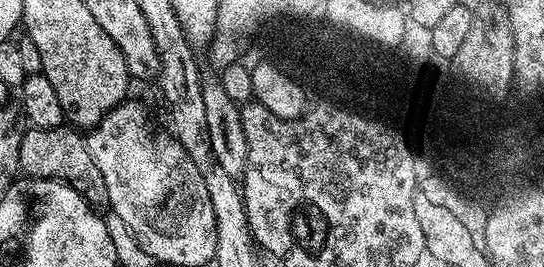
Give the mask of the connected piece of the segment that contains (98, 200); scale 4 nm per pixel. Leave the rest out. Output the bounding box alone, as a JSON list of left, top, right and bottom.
[20,126,108,206]

